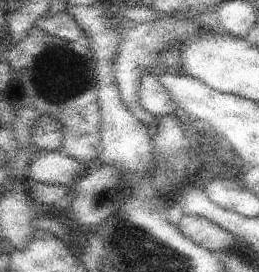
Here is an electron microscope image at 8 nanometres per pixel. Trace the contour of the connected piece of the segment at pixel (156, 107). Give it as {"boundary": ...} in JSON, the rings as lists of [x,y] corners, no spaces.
{"boundary":[[[145,74],[139,82],[139,102],[147,114],[153,114],[155,118],[169,116],[179,108],[179,104],[167,94],[167,90],[159,84],[157,74]]]}

